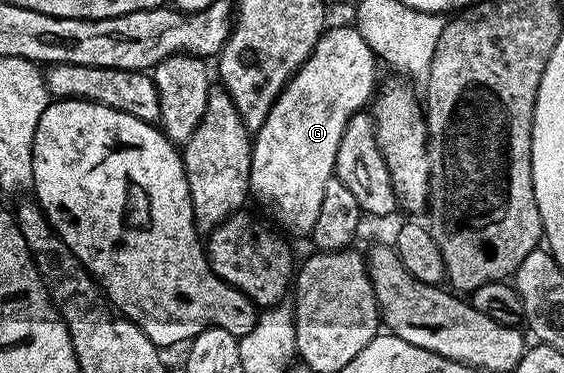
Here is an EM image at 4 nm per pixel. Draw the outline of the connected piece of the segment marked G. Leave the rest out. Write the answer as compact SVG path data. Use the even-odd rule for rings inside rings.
M353 25L333 27L331 26L323 31L321 37L316 41L312 53L304 61L302 68L286 82L286 88L280 93L272 113L268 113L268 121L264 121L262 128L253 136L250 148L250 195L253 198L258 198L292 234L303 235L303 237L309 236L310 230L316 225L316 216L319 215L320 205L324 202L324 185L328 185L328 181L335 178L336 149L340 149L340 137L344 133L344 125L357 111L363 110L373 100L376 88L380 83L380 78L378 79L379 60L376 58L374 50L368 45L368 41L364 41L364 37L360 37L357 27Z

